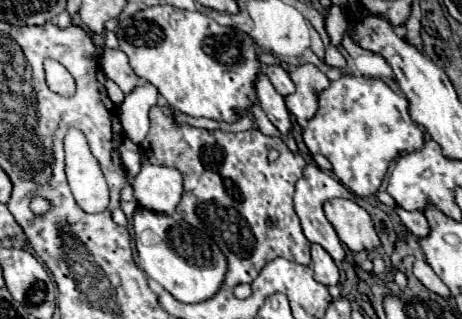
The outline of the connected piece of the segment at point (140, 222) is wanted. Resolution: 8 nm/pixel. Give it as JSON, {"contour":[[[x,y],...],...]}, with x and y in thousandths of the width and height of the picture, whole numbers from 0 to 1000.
{"contour":[[[299,649],[290,668],[290,749],[299,787],[299,837],[325,875],[342,881],[385,944],[433,950],[459,937],[476,912],[494,850],[494,818],[476,774],[446,730],[420,718],[403,693]]]}

